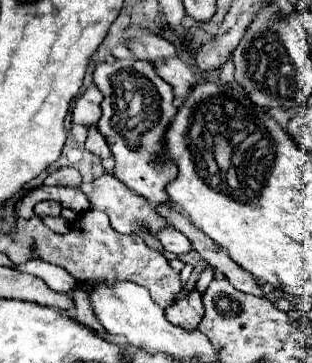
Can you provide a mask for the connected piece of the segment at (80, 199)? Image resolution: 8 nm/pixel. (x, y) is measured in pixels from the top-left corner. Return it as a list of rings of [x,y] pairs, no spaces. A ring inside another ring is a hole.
[[[43,187],[43,191],[47,191],[43,193],[45,199],[59,201],[63,207],[73,209],[77,213],[83,213],[91,207],[87,195],[79,187]]]

